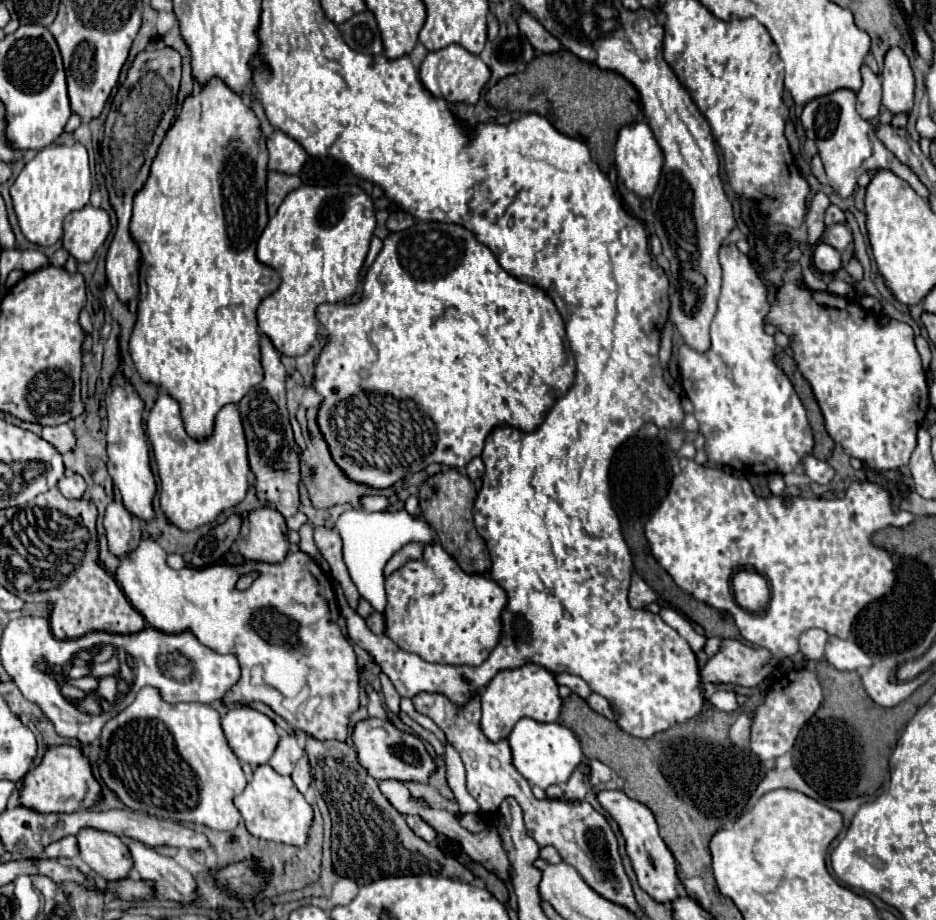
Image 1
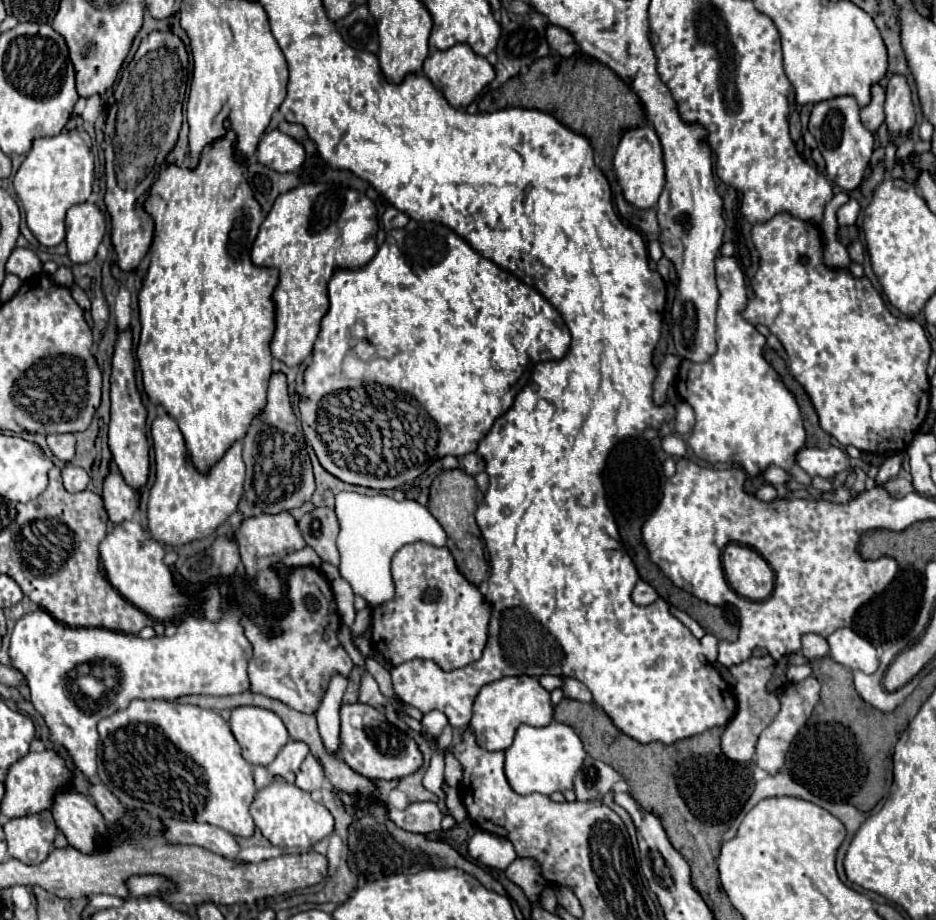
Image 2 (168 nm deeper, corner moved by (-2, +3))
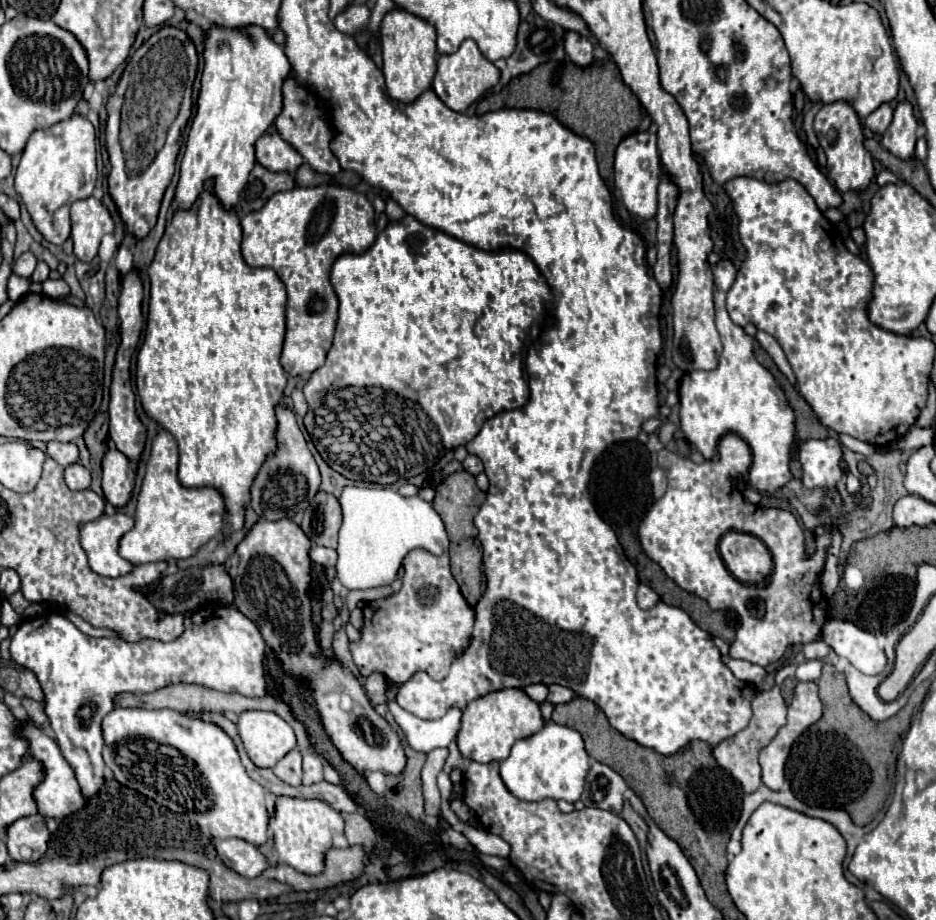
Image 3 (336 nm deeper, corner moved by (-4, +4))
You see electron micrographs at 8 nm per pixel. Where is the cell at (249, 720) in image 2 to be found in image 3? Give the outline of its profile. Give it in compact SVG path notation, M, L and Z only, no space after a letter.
M268 711L240 713L238 733L248 757L258 767L274 767L296 747L294 729L280 715Z

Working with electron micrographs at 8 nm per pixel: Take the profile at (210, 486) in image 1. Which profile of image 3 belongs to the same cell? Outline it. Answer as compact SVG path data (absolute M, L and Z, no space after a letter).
M162 429L152 441L146 477L136 503L136 525L120 539L120 555L134 565L186 559L224 529L226 503L214 487L184 487L178 479L178 443Z

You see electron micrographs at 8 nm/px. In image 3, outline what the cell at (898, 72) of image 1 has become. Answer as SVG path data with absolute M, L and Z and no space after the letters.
M902 99L902 101L898 101L898 105L894 109L894 119L892 119L890 127L882 135L882 145L896 157L910 159L910 157L914 157L916 129L918 129L918 121L912 113L912 105L906 99Z

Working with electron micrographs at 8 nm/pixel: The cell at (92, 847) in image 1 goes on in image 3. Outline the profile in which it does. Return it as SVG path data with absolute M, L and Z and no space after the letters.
M28 723L20 735L24 735L30 741L28 755L42 761L42 765L44 765L44 781L34 791L34 799L38 803L38 813L44 817L52 817L56 821L64 821L66 817L74 815L76 811L82 811L86 805L86 797L82 795L80 785L76 783L74 771L72 771L72 767L68 767L58 745L50 737L46 737L34 723Z

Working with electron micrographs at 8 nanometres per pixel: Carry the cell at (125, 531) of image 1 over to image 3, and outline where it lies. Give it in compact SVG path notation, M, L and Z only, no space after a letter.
M110 445L104 461L102 461L102 491L108 503L112 503L116 509L124 507L130 501L132 489L134 489L134 469L130 461L116 451L116 447Z

